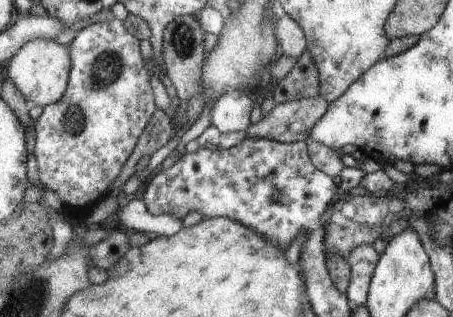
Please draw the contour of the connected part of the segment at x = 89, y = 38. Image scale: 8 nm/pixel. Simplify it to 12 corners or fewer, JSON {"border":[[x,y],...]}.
{"border":[[115,17],[67,47],[66,93],[34,121],[43,187],[93,203],[157,107]]}

